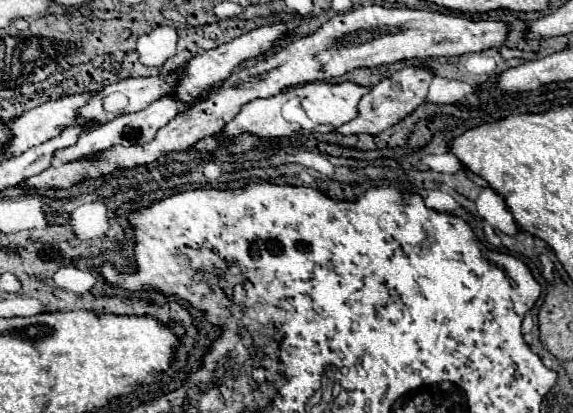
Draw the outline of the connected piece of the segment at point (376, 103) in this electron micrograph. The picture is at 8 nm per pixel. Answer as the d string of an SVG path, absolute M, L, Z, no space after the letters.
M404 67L402 71L396 71L394 75L382 79L378 85L374 85L370 89L370 93L366 93L360 103L358 103L358 117L354 117L352 121L348 121L346 125L338 127L336 133L340 135L360 135L360 133L382 133L388 127L396 125L398 121L402 121L404 117L408 117L420 103L424 103L426 93L428 93L428 85L434 79L434 73L430 69L416 69L416 67Z

